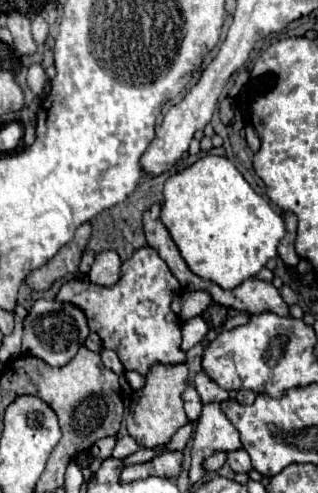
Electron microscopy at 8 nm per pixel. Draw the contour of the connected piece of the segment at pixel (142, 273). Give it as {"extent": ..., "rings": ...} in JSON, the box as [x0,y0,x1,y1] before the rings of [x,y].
{"extent":[57,246,187,372],"rings":[[[151,246],[139,248],[121,266],[121,276],[111,286],[99,286],[89,280],[71,280],[61,286],[57,300],[69,302],[85,312],[91,332],[101,336],[105,348],[117,352],[125,370],[149,372],[153,362],[179,364],[187,360],[181,350],[181,320],[171,310],[179,280],[171,274],[159,252]]]}

